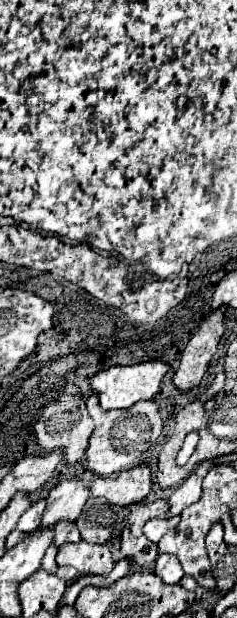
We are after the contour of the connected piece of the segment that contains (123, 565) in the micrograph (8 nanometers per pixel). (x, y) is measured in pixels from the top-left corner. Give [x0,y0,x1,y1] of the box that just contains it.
[106,559,130,585]

